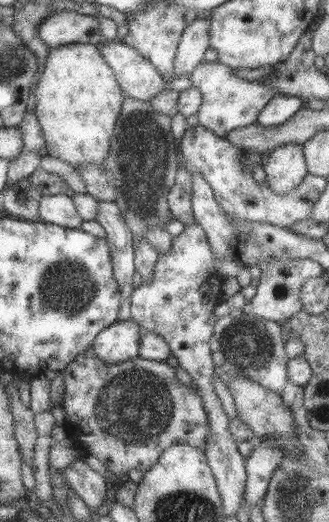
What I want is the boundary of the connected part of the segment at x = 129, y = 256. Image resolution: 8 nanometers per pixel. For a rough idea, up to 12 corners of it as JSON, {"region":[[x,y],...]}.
{"region":[[115,201],[100,202],[96,221],[112,249],[122,301],[138,286],[134,231]]}

